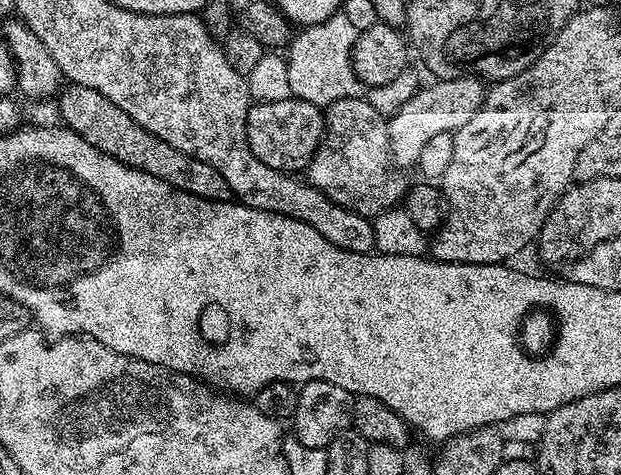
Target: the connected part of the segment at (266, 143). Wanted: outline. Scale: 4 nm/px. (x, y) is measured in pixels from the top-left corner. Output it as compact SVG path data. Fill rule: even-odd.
M300 98L276 102L255 102L247 113L249 148L261 164L284 172L303 172L319 150L325 129L325 114L320 107Z

